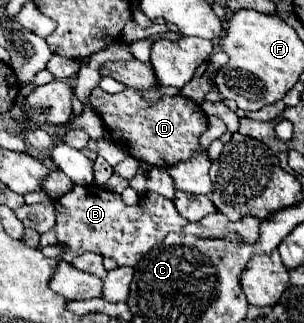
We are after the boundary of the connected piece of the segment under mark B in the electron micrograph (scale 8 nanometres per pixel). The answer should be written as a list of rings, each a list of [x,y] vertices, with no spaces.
[[[98,184],[74,186],[68,194],[56,200],[56,226],[40,236],[40,246],[60,246],[62,260],[72,262],[72,258],[84,252],[96,252],[106,258],[114,258],[118,266],[136,266],[138,260],[160,244],[166,234],[194,234],[198,238],[224,238],[228,234],[228,218],[222,212],[204,216],[200,222],[184,220],[174,202],[156,192],[146,192],[140,196],[136,206],[126,206],[120,194],[114,194]]]

